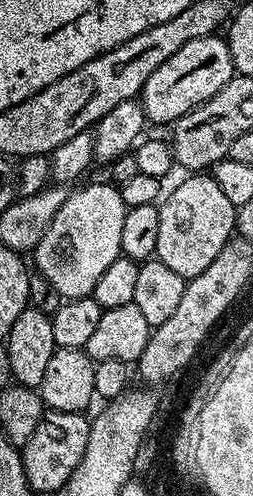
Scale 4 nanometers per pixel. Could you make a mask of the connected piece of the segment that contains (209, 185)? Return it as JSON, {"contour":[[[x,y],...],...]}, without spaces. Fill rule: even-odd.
{"contour":[[[190,174],[185,177],[161,201],[160,238],[156,238],[158,247],[156,259],[164,262],[176,274],[193,278],[204,274],[208,266],[224,250],[231,236],[236,232],[236,206],[224,198],[218,185],[206,174]]]}

